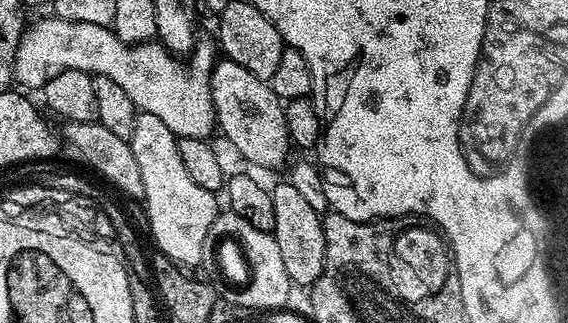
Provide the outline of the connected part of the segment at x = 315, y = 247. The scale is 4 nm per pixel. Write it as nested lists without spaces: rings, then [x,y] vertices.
[[[281,181],[277,187],[271,188],[271,193],[274,205],[274,229],[271,233],[278,241],[278,250],[282,253],[286,273],[297,288],[311,288],[322,273],[326,257],[324,220],[321,212],[315,211],[290,182]]]

